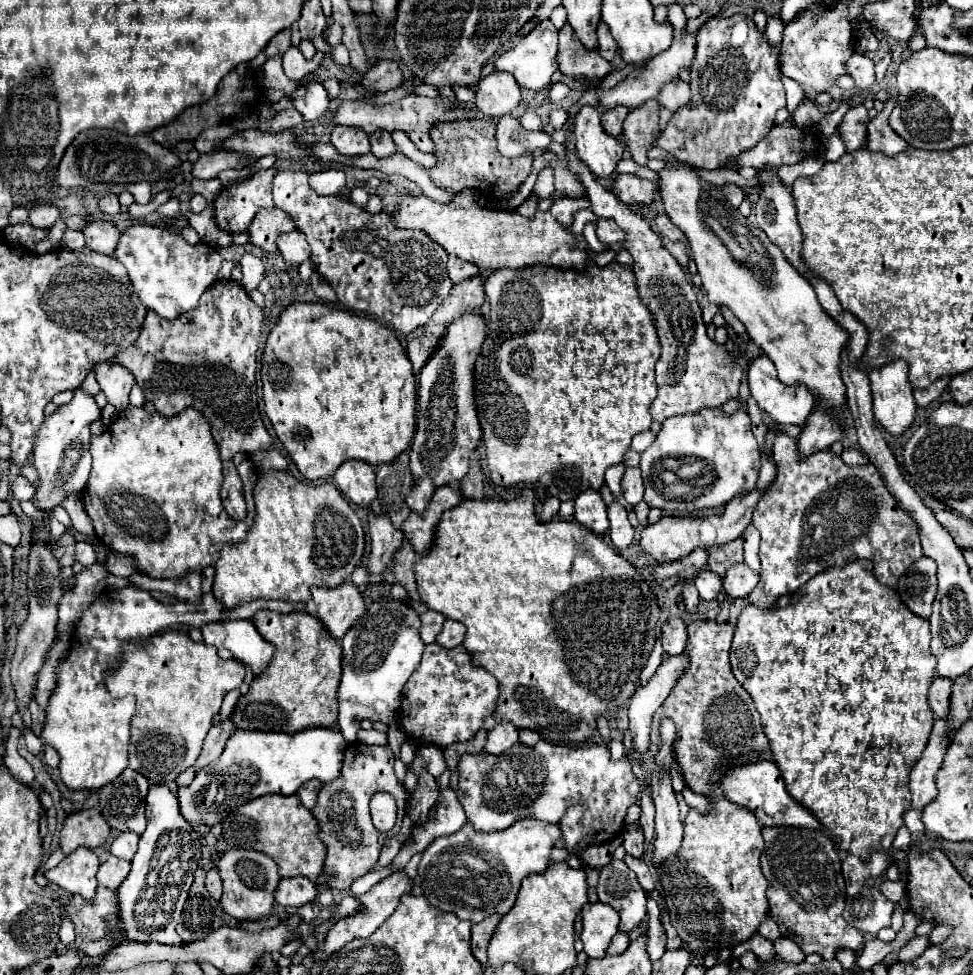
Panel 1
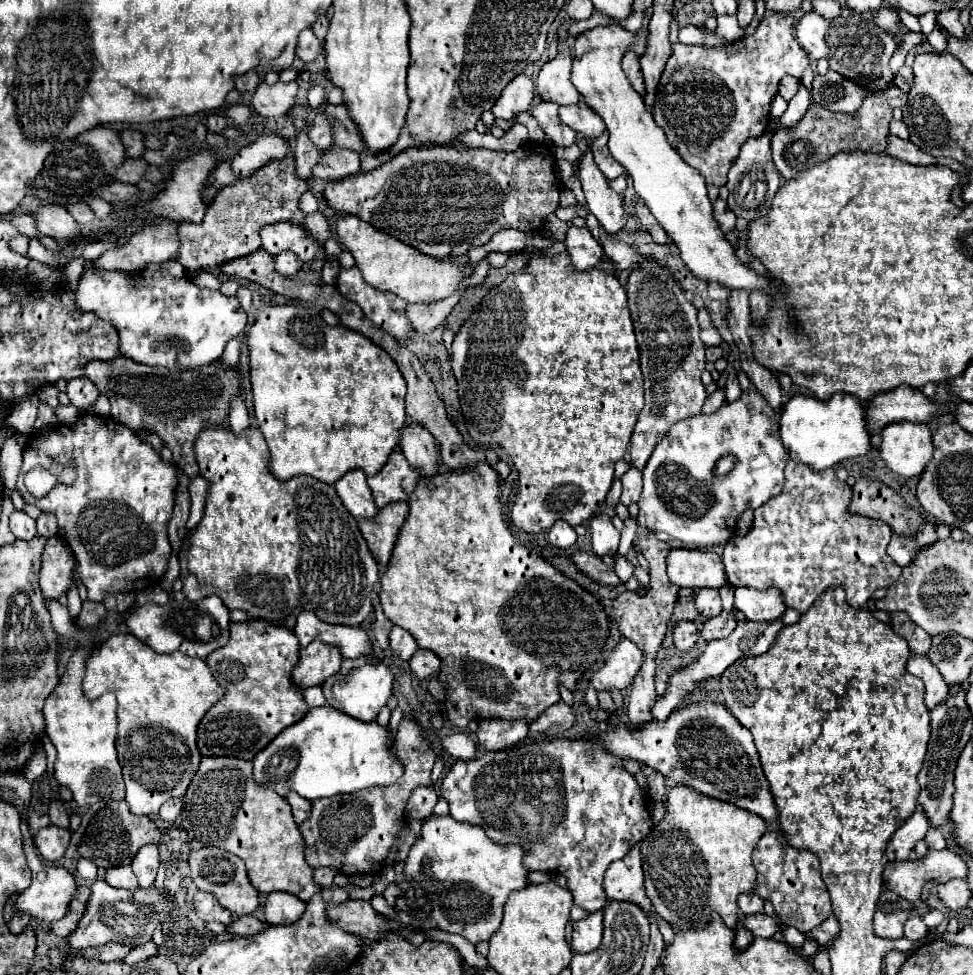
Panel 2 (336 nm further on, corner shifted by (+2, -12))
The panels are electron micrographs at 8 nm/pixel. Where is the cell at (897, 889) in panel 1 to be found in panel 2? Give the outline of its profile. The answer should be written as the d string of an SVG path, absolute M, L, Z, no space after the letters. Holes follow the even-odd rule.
M915 910L913 916L907 920L905 924L905 938L909 938L911 942L919 942L927 936L927 926L923 924L923 918L919 916L919 912Z

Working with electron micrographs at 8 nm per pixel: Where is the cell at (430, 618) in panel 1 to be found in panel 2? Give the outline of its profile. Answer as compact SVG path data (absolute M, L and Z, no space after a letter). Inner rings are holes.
M393 626L391 632L389 632L389 648L391 648L393 656L399 662L407 662L415 654L417 642L415 642L415 638L407 630L403 630L399 626Z

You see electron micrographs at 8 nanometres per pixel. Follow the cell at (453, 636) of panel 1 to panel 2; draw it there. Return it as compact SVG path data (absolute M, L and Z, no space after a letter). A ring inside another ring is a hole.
M417 650L411 660L409 660L409 668L411 672L421 678L421 680L427 680L431 678L435 672L439 672L439 666L441 666L441 660L431 652L431 650Z

